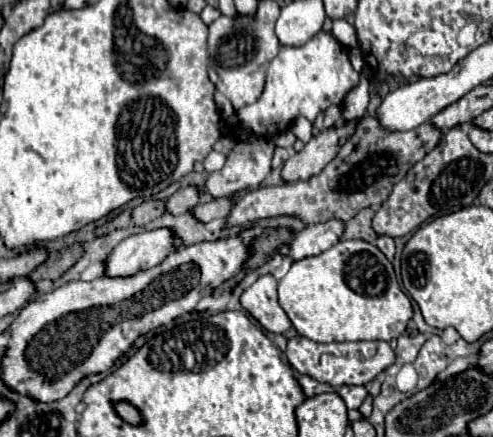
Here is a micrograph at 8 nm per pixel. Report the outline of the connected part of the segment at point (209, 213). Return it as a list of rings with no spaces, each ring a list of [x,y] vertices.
[[[219,198],[219,200],[211,200],[205,204],[197,204],[193,208],[193,214],[201,220],[201,222],[211,222],[215,218],[225,218],[233,208],[233,200],[231,198]]]

